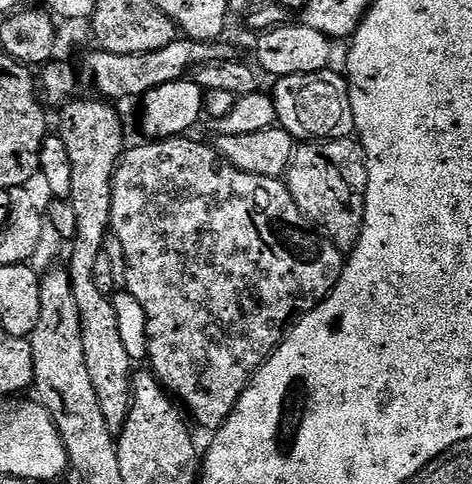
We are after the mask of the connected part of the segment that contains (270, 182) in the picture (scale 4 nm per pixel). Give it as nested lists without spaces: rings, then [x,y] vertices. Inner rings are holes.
[[[166,138],[161,142],[146,142],[150,144],[142,144],[139,148],[130,146],[123,151],[121,163],[114,171],[110,232],[120,238],[120,243],[124,246],[124,258],[127,262],[125,291],[130,291],[131,298],[142,307],[142,312],[146,315],[146,336],[150,339],[153,375],[157,376],[163,389],[169,390],[181,401],[189,415],[190,412],[194,415],[195,425],[198,423],[202,428],[217,430],[226,424],[238,397],[250,384],[254,374],[266,365],[271,354],[285,342],[294,327],[330,297],[342,276],[344,253],[308,227],[308,221],[302,215],[300,206],[296,206],[290,189],[279,177],[257,176],[231,168],[229,164],[216,158],[211,149],[210,153],[206,148],[198,148],[196,141],[186,139],[190,138]]]

